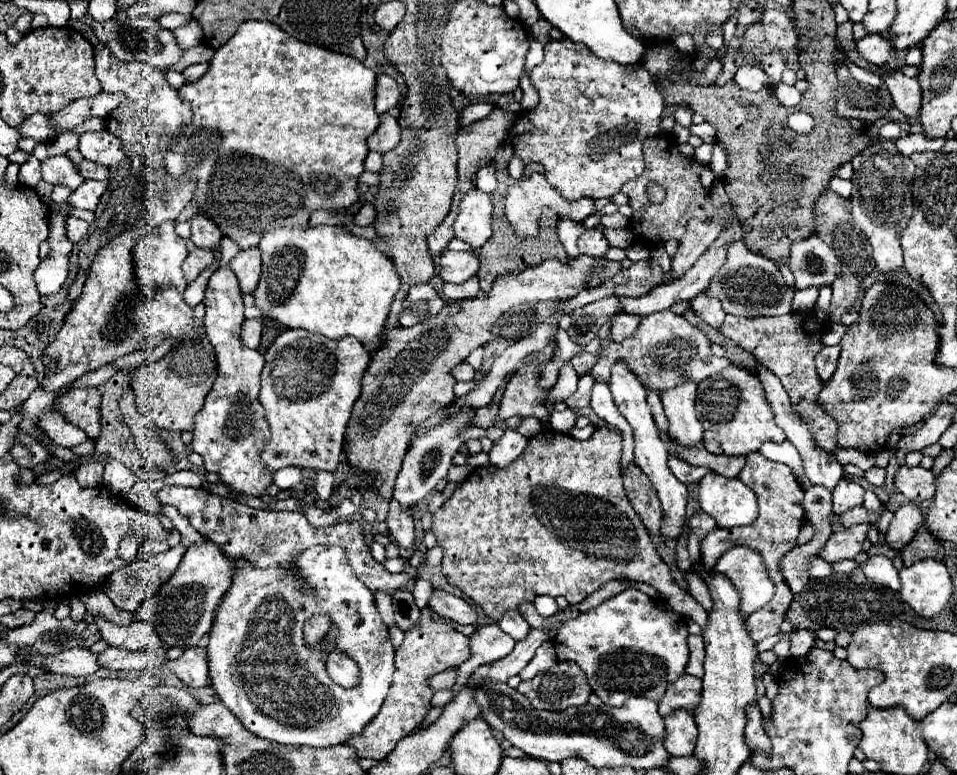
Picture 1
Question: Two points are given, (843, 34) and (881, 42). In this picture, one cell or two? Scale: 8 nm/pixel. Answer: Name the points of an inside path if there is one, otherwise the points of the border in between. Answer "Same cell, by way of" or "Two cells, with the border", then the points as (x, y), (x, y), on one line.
Two cells, with the border (856, 42), (857, 51), (861, 54), (861, 57), (865, 59), (865, 61), (867, 61), (867, 63), (876, 65), (877, 67), (883, 67)

